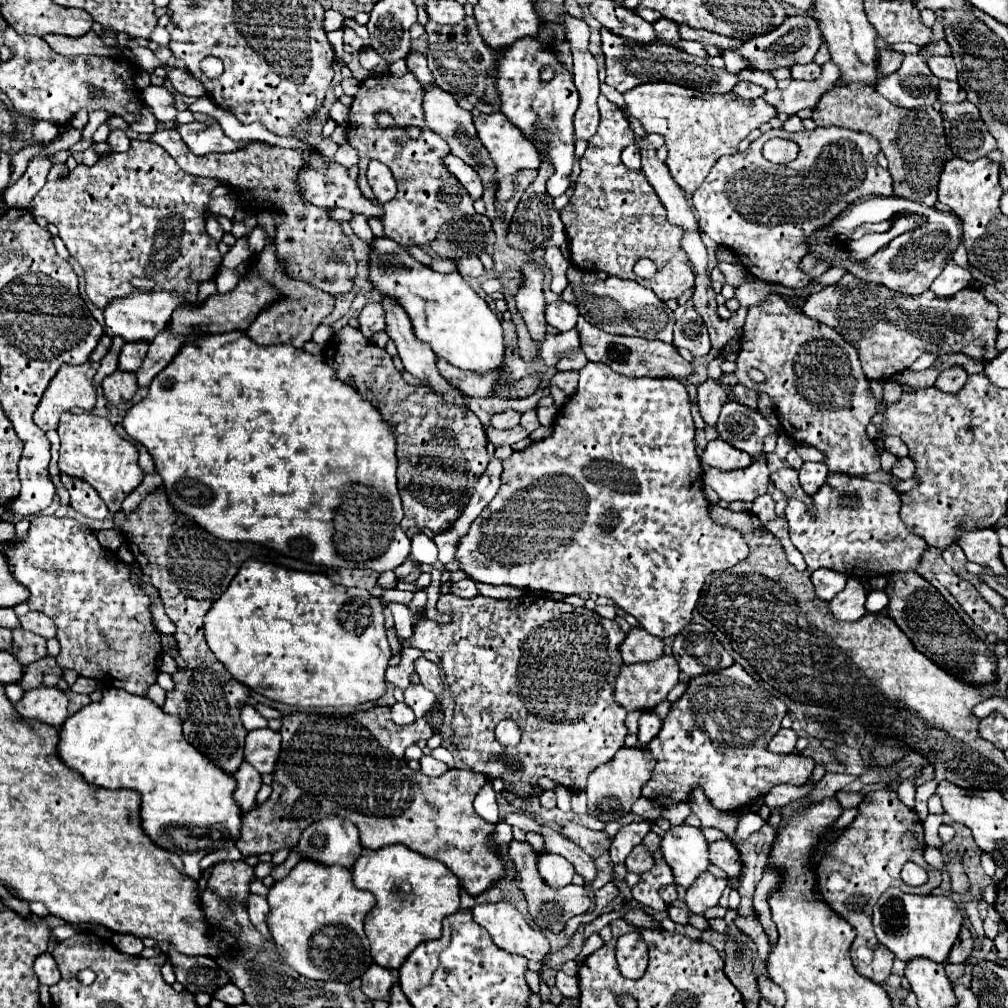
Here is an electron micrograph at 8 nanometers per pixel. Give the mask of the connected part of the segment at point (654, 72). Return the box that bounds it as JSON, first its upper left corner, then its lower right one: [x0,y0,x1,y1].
[600,26,740,94]

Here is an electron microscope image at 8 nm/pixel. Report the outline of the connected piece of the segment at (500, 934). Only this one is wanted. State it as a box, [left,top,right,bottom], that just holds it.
[472,900,550,960]

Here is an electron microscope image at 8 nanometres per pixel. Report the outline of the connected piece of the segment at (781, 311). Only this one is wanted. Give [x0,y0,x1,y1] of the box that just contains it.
[736,294,880,476]

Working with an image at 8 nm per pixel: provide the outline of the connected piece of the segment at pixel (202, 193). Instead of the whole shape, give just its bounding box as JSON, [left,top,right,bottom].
[32,140,222,308]

